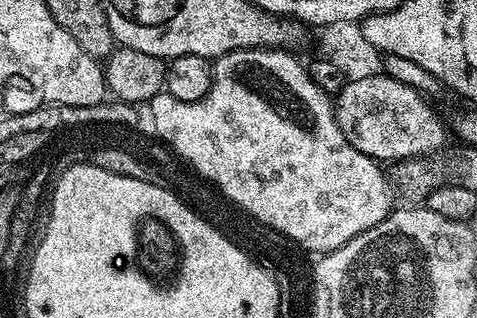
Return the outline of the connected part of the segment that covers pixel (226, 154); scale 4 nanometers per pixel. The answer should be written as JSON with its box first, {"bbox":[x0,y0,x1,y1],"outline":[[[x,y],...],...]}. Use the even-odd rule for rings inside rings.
{"bbox":[153,48,395,248],"outline":[[[244,48],[223,54],[216,57],[211,90],[199,102],[179,102],[179,98],[163,91],[156,96],[153,112],[156,116],[157,128],[161,129],[162,136],[169,137],[169,140],[181,152],[184,152],[185,156],[189,156],[189,159],[193,160],[197,168],[201,168],[201,172],[209,172],[209,176],[217,176],[217,180],[221,180],[221,184],[225,184],[225,192],[229,192],[229,196],[237,196],[237,200],[241,200],[241,204],[245,204],[245,208],[253,208],[253,212],[257,212],[257,216],[261,216],[261,220],[273,220],[273,225],[284,229],[289,236],[295,236],[297,240],[304,241],[309,248],[333,248],[337,247],[337,244],[341,244],[343,240],[348,240],[349,236],[363,234],[367,230],[371,230],[371,226],[379,226],[379,222],[386,220],[389,213],[395,208],[393,188],[389,185],[384,170],[381,169],[384,167],[367,154],[355,150],[355,146],[347,140],[335,118],[335,104],[331,96],[328,96],[313,81],[312,74],[293,55],[292,51],[283,48]]]}

